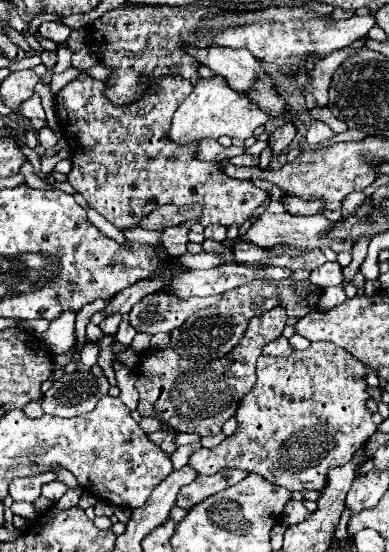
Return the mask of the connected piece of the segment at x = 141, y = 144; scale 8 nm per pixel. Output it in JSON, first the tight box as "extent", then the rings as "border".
{"extent":[57,74,267,230],"border":[[[79,74],[59,92],[57,112],[67,112],[69,118],[63,136],[71,146],[73,162],[67,182],[119,230],[137,226],[143,216],[163,204],[199,204],[207,210],[207,214],[199,216],[203,226],[231,226],[243,224],[267,202],[267,192],[255,188],[249,180],[229,178],[217,162],[197,160],[193,156],[197,144],[183,148],[167,140],[171,116],[191,94],[191,88],[193,84],[187,84],[187,80],[163,80],[159,92],[147,92],[143,100],[123,108],[115,108],[103,98],[103,82],[87,74]]]}

